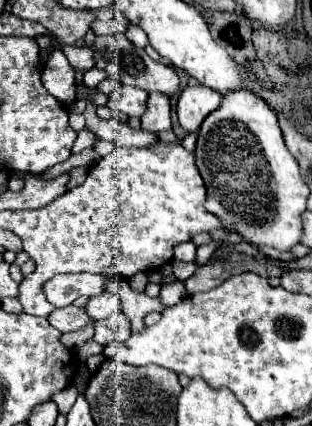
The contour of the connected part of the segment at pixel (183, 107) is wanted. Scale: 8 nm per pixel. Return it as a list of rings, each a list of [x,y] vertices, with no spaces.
[[[187,86],[181,96],[179,96],[179,104],[177,104],[177,116],[179,116],[179,124],[187,130],[187,132],[197,132],[201,122],[219,108],[221,102],[221,94],[205,88],[205,86]]]

